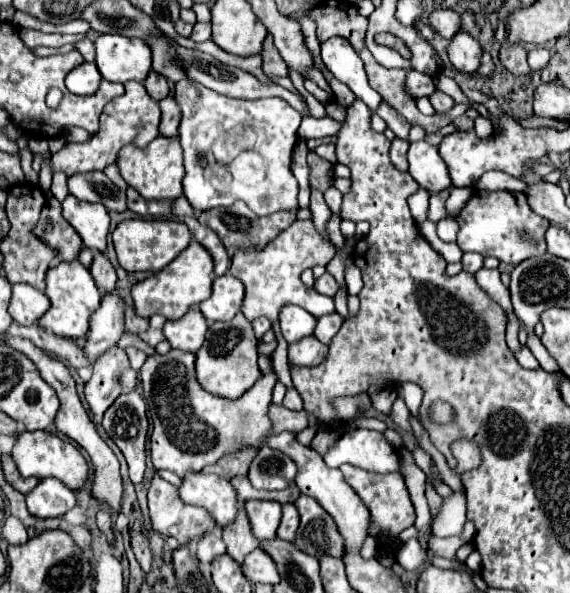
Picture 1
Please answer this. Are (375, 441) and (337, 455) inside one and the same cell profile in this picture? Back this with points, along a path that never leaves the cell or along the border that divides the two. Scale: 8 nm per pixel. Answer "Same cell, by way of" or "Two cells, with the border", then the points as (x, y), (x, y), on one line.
Same cell, by way of (351, 451)

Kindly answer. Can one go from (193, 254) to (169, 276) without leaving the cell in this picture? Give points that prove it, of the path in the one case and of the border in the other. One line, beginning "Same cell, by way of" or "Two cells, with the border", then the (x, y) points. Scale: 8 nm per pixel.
Same cell, by way of (191, 276)

